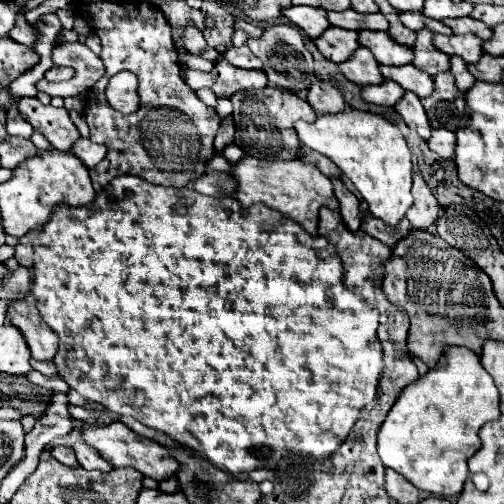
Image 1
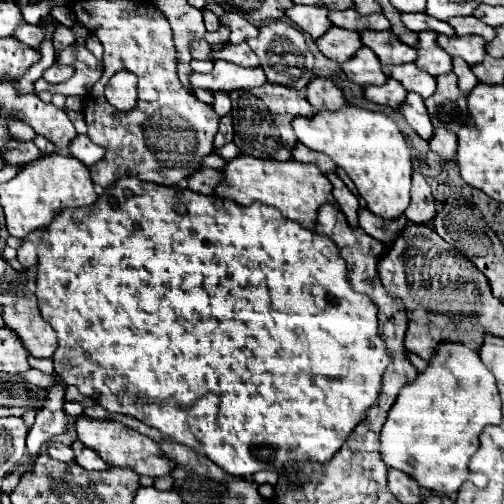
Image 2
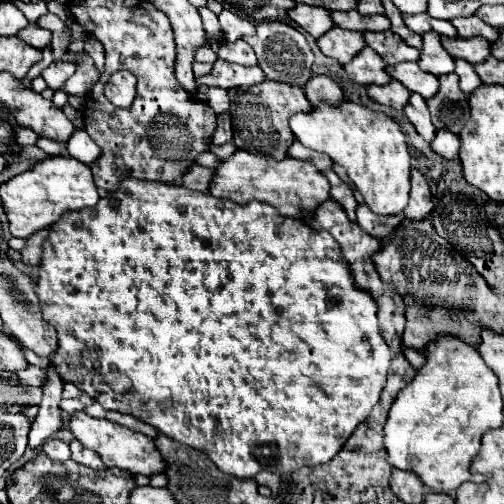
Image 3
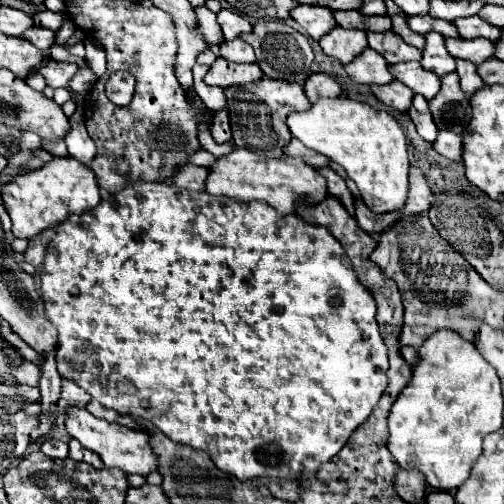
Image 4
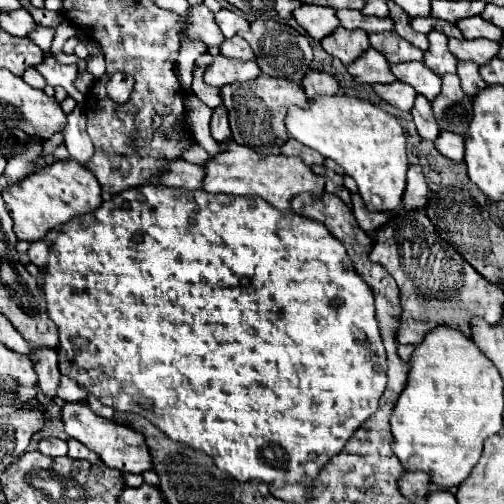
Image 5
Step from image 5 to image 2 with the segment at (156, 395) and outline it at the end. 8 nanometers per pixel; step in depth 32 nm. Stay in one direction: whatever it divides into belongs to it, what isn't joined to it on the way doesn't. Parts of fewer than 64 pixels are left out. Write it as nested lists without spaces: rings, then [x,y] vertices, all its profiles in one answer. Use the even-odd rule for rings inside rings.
[[[124,178],[118,180],[114,184],[114,188],[106,190],[96,204],[88,206],[88,208],[74,208],[74,210],[62,210],[52,224],[46,228],[46,234],[38,246],[38,272],[36,272],[36,292],[38,296],[38,306],[42,312],[42,318],[56,330],[58,334],[58,350],[54,352],[54,372],[66,382],[72,384],[80,390],[80,394],[92,398],[94,402],[98,402],[102,408],[106,408],[108,412],[122,412],[128,416],[138,418],[140,422],[158,428],[164,436],[186,444],[190,448],[194,448],[200,454],[206,454],[216,466],[220,466],[224,472],[238,476],[238,478],[250,478],[252,474],[260,472],[260,470],[276,470],[278,474],[284,472],[286,464],[292,462],[328,462],[338,450],[340,446],[346,442],[346,438],[350,436],[350,432],[354,430],[356,424],[362,422],[362,418],[366,416],[368,408],[372,408],[372,404],[376,404],[378,394],[380,394],[380,384],[384,378],[384,368],[388,366],[388,350],[384,346],[384,340],[378,334],[378,318],[376,318],[376,306],[372,304],[372,300],[368,300],[368,296],[358,294],[352,290],[352,286],[348,286],[348,272],[346,272],[346,264],[344,258],[340,256],[340,250],[336,248],[336,244],[332,244],[330,236],[318,234],[314,230],[304,228],[302,224],[284,218],[276,208],[272,206],[264,206],[260,202],[250,204],[250,206],[240,206],[232,200],[224,200],[218,196],[204,196],[200,192],[192,192],[188,188],[180,190],[180,188],[168,188],[162,184],[152,184],[152,182],[140,182],[136,178]]]

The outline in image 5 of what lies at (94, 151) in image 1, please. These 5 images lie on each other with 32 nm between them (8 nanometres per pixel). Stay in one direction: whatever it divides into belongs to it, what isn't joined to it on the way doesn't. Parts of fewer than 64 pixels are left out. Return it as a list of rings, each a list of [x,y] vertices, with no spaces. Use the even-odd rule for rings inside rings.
[[[76,106],[66,116],[66,124],[64,124],[62,134],[64,134],[66,148],[70,152],[70,158],[78,160],[80,164],[84,164],[88,158],[92,158],[94,146],[92,146],[92,140],[86,134],[86,116],[84,116],[82,106]]]

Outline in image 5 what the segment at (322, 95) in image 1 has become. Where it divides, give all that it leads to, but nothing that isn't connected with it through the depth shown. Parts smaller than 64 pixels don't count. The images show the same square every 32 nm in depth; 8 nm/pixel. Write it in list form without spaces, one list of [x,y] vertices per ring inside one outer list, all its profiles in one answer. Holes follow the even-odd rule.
[[[310,70],[310,74],[304,76],[302,88],[304,88],[304,92],[306,92],[308,98],[314,98],[318,94],[336,94],[338,92],[338,82],[328,72]]]

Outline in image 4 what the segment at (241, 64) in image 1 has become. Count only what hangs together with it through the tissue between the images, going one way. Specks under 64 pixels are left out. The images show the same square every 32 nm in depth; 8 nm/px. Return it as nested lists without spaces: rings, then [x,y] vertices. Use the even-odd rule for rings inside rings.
[[[242,38],[224,42],[220,46],[220,56],[228,58],[228,60],[234,60],[234,62],[256,62],[256,56],[254,56],[252,48]]]

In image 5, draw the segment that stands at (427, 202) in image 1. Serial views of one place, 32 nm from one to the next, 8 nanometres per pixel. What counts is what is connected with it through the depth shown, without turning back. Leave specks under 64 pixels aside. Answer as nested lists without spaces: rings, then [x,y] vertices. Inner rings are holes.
[[[412,164],[408,168],[408,178],[406,178],[406,190],[404,190],[404,200],[402,208],[404,210],[422,210],[426,208],[426,202],[430,200],[430,192],[424,180],[424,172],[420,170],[418,164]]]

